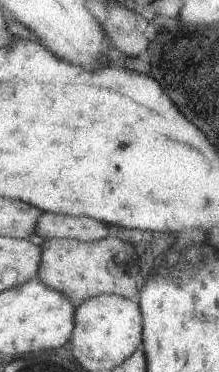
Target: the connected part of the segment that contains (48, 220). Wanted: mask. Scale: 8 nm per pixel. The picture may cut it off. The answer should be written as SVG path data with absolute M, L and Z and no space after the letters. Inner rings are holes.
M44 211L36 233L44 239L68 238L86 242L104 240L112 233L105 222L90 217L76 217Z

